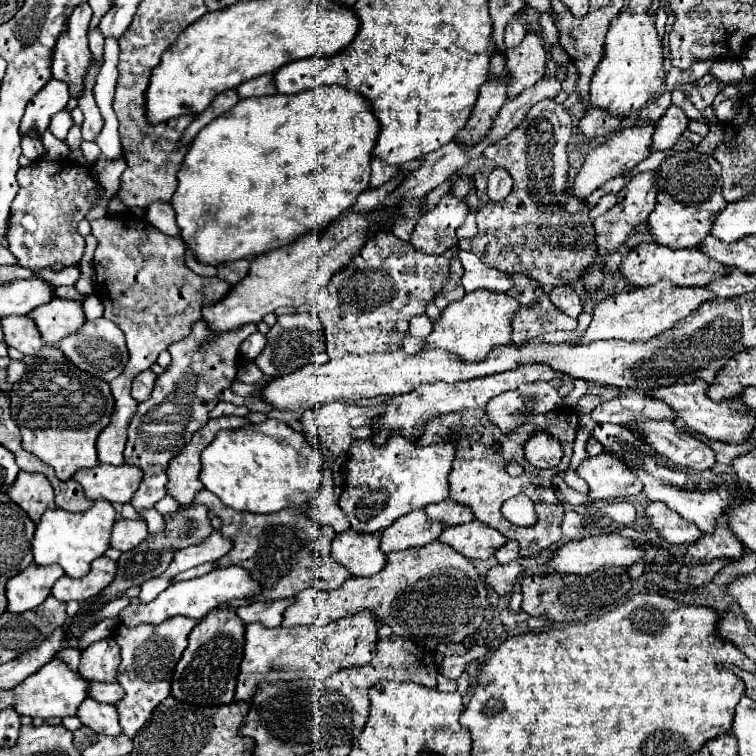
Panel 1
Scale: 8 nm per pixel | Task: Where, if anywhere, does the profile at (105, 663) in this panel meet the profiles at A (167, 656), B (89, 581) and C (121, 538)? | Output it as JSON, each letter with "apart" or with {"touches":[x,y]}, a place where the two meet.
{"A":{"touches":[120,660]},"B":"apart","C":"apart"}

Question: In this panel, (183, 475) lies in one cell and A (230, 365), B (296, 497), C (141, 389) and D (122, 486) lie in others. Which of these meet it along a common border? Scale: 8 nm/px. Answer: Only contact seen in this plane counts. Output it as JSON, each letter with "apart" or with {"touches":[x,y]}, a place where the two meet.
{"A":{"touches":[179,453]},"B":{"touches":[209,444]},"C":"apart","D":"apart"}

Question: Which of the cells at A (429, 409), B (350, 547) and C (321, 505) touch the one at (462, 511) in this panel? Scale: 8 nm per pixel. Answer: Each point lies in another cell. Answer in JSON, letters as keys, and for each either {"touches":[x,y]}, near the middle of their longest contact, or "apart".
{"A":"apart","B":"apart","C":"apart"}

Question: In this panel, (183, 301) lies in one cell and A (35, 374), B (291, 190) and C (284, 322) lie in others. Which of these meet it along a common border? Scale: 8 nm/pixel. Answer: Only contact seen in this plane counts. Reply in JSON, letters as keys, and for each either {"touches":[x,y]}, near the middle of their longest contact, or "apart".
{"A":{"touches":[107,424]},"B":{"touches":[183,242]},"C":"apart"}

